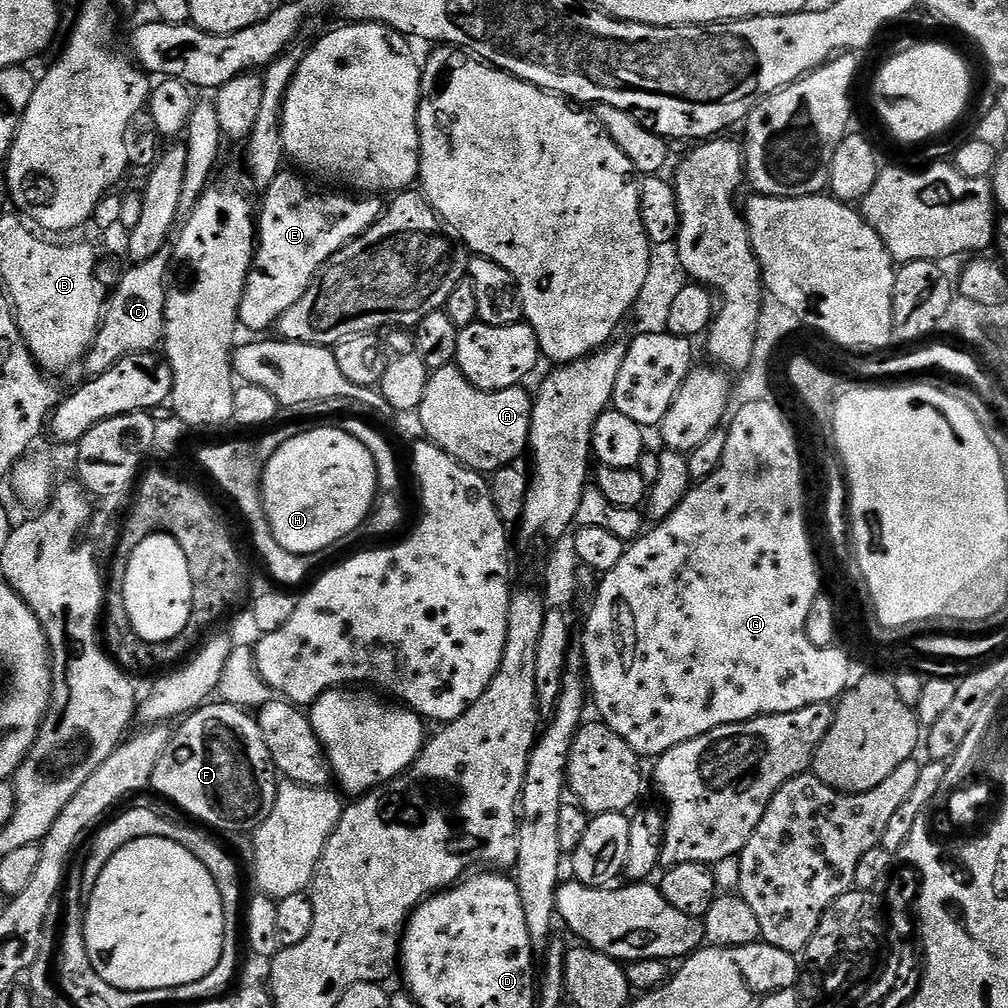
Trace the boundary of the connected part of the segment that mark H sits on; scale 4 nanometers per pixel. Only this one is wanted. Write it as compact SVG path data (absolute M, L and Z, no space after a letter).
M343 427L312 428L309 432L300 432L297 436L289 435L284 445L264 466L264 478L260 482L260 495L264 501L264 513L268 515L270 530L287 552L299 556L316 556L327 548L335 546L339 540L347 538L351 532L360 528L364 519L369 519L376 503L378 474L370 450L358 442Z

